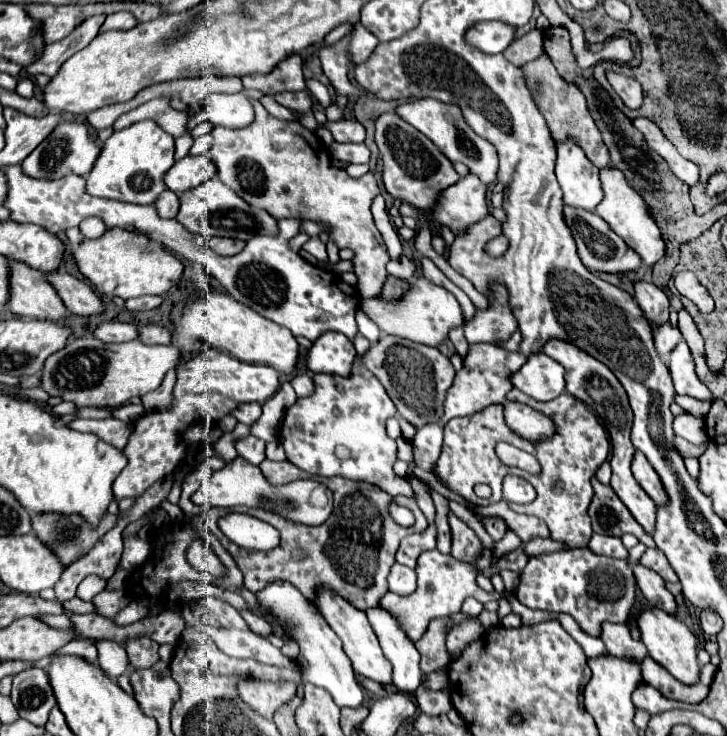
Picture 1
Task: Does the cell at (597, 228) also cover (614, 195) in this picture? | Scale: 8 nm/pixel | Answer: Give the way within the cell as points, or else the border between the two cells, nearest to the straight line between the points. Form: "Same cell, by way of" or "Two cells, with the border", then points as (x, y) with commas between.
Two cells, with the border (595, 211), (632, 248)

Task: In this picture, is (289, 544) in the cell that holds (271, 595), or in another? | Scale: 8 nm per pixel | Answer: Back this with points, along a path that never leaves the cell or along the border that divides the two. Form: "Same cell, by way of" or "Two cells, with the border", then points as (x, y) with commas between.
Two cells, with the border (255, 593), (262, 591), (270, 582), (282, 579), (291, 582), (304, 596), (313, 601)

